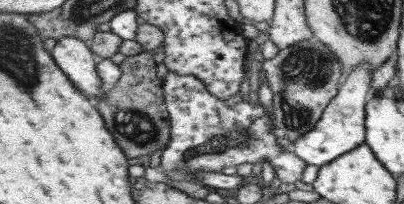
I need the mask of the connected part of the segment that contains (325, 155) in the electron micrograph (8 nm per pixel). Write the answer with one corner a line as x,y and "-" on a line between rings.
358,64
344,76
344,84
340,84
340,92
331,99
331,102
324,107
322,115
315,126
304,136
300,136
292,151
304,159
307,165
319,167
328,164
328,161
335,160
338,156
360,146
364,142
365,128
365,102
370,95
370,81
373,72
370,72
368,64

